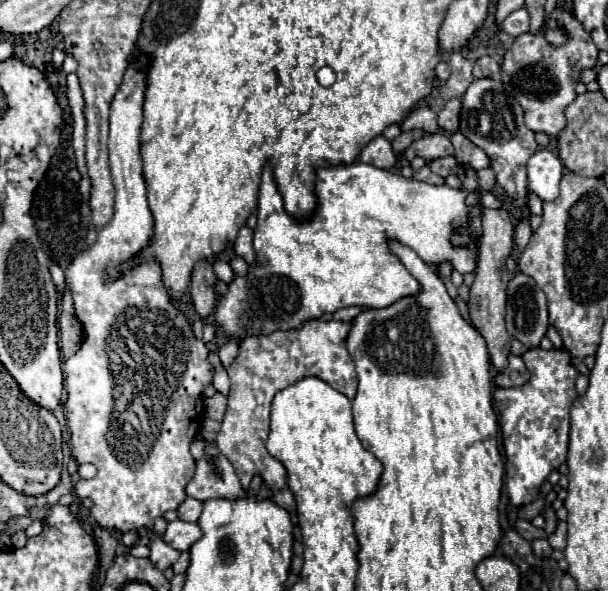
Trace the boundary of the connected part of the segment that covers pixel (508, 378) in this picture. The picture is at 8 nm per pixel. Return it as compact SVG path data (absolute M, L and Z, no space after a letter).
M511 355L507 369L495 377L497 387L519 387L519 385L525 385L527 381L529 381L529 371L523 359L517 355Z

